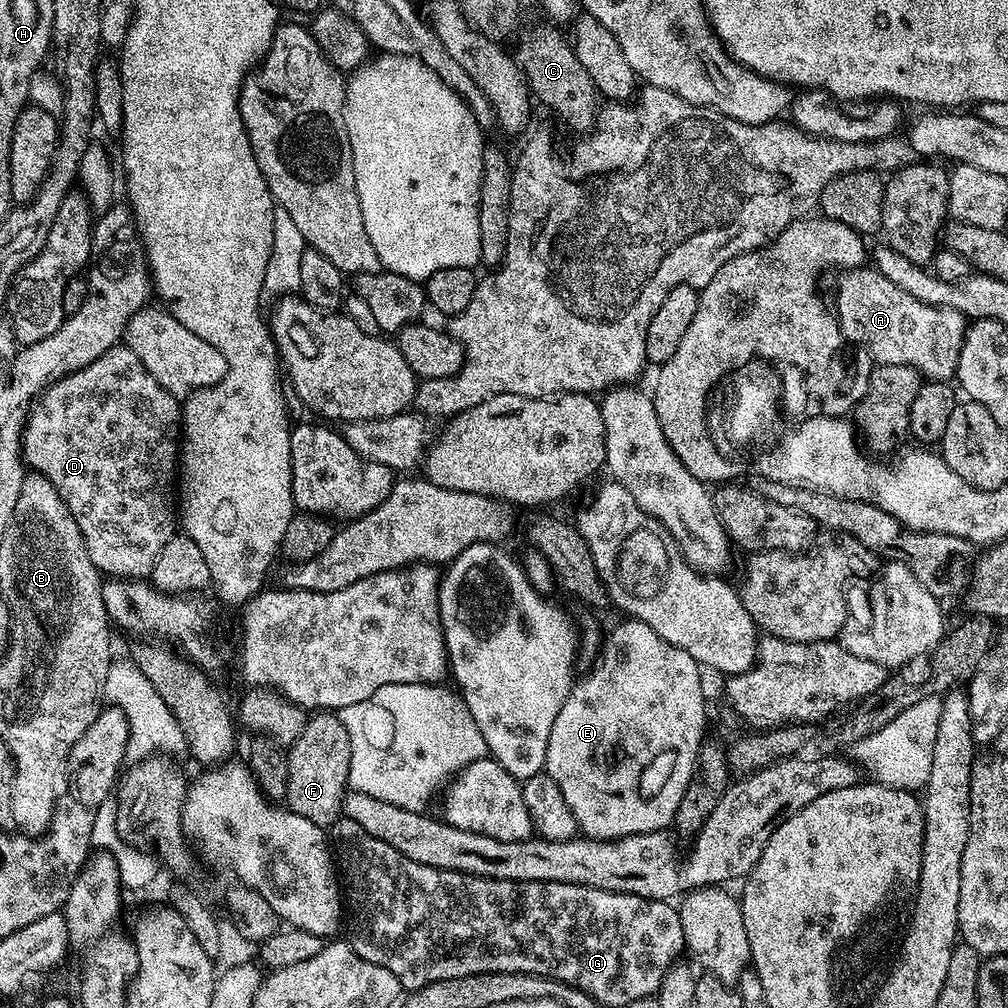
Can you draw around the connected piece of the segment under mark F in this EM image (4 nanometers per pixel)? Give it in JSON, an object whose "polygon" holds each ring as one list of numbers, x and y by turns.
{"polygon":[[320,710,309,715,302,732,286,752,288,759,288,792,286,806,294,814,308,818,327,830,341,815,342,799,348,788,350,744,346,726,332,710]]}

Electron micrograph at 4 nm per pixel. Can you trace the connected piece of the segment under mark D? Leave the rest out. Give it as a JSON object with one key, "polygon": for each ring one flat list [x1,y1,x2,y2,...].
{"polygon":[[127,346,106,350,102,358,49,384,28,410,22,437,22,460,33,473,45,476,64,500,101,573,112,578,148,578,162,546,178,524,174,473,178,468,178,437,182,404,171,396]]}

